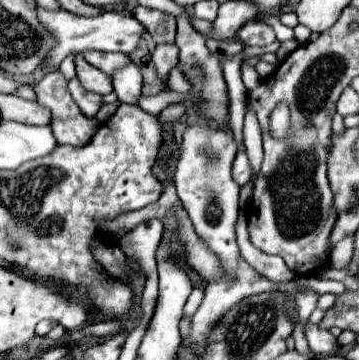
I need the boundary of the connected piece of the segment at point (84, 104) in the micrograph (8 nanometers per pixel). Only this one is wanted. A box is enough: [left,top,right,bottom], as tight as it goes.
[69,77,103,117]

